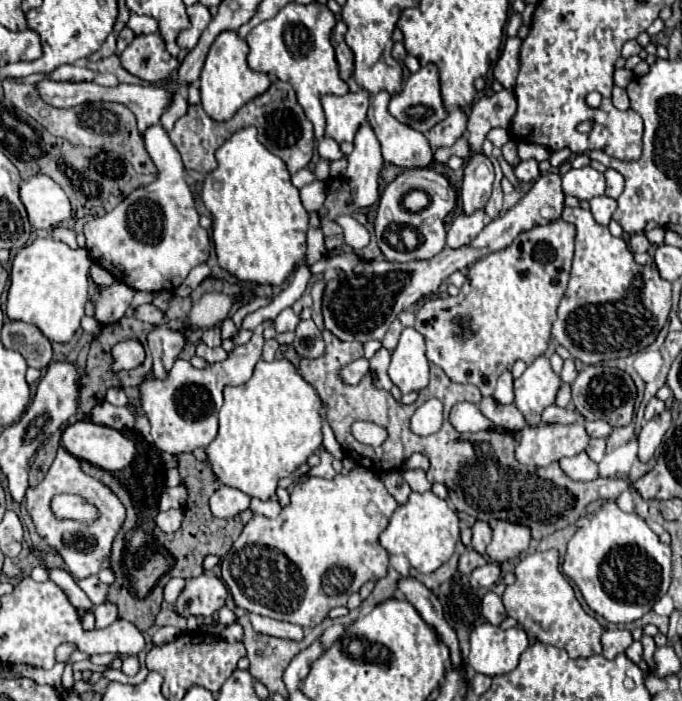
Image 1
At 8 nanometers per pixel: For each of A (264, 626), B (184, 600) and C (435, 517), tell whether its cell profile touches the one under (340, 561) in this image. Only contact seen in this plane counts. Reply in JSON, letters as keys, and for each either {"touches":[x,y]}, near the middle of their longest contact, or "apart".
{"A":{"touches":[277,619]},"B":{"touches":[223,583]},"C":{"touches":[383,530]}}

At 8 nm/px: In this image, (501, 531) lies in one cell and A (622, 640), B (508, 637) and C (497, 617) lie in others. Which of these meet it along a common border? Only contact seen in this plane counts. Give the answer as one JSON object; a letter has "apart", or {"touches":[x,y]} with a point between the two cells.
{"A":"apart","B":"apart","C":"apart"}

